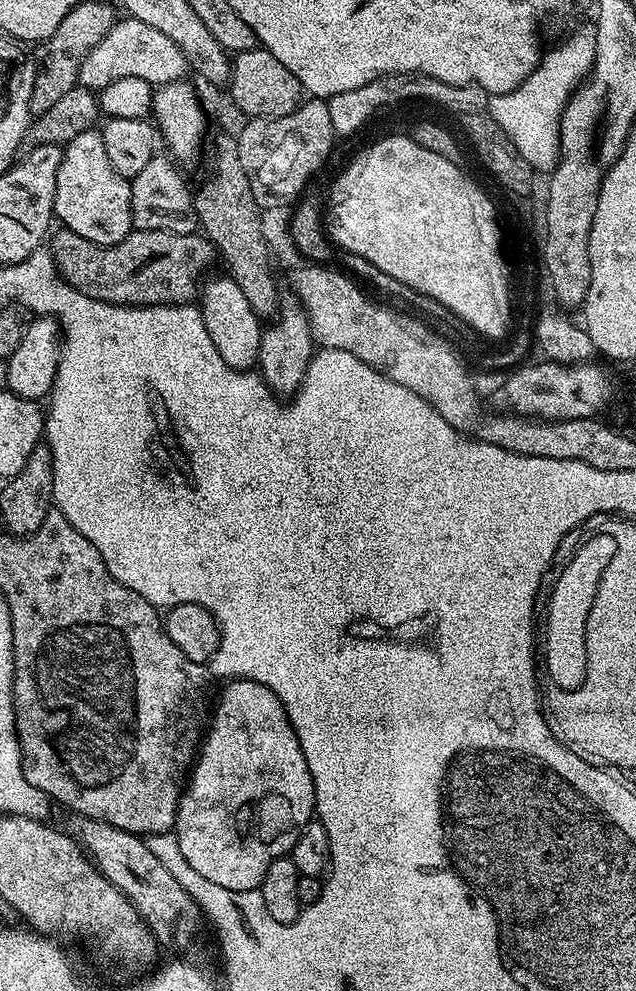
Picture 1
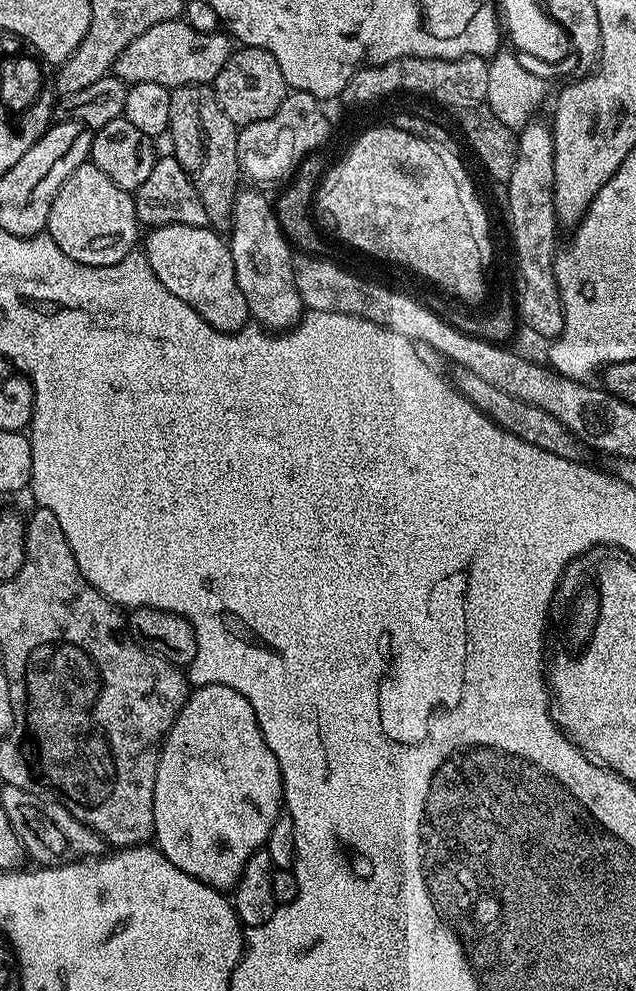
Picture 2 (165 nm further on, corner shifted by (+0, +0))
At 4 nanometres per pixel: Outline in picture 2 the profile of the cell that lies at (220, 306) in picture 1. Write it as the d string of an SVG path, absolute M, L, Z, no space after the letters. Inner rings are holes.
M171 224L151 229L147 234L149 236L145 240L143 237L142 240L144 257L150 262L158 282L162 282L162 286L166 286L166 290L170 290L170 294L174 294L174 298L182 298L182 302L186 302L219 332L236 332L249 323L246 298L242 298L242 290L238 290L238 278L234 274L232 249L229 241L225 237L224 240L220 237L223 235L219 231L213 230L211 227L199 228L198 226Z

